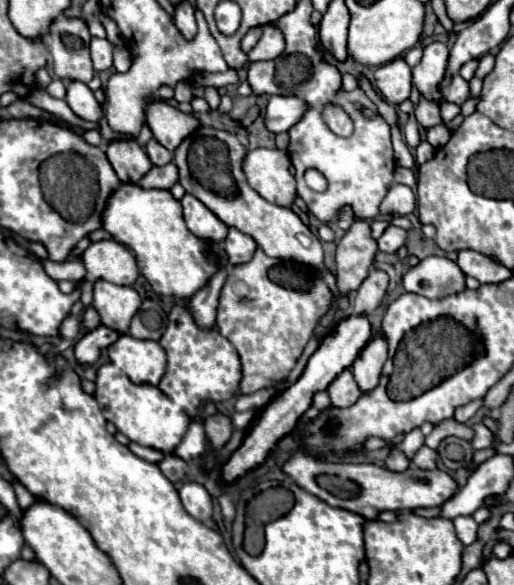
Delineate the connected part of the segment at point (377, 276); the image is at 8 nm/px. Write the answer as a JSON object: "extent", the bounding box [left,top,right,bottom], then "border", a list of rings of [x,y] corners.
{"extent":[355,269,389,315],"border":[[[371,269],[369,277],[361,283],[361,287],[357,291],[355,313],[357,315],[371,315],[383,303],[387,283],[389,283],[389,277],[387,277],[385,271]]]}

